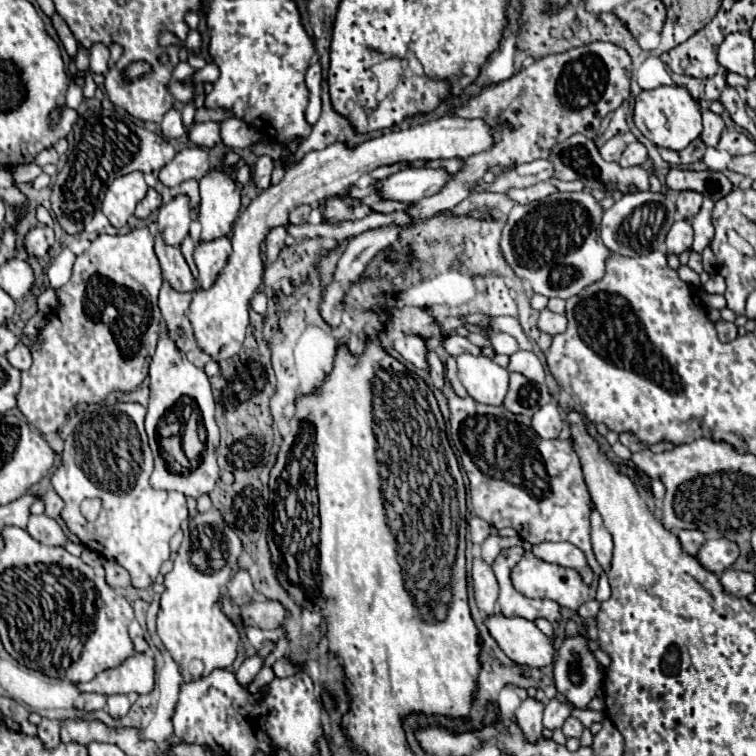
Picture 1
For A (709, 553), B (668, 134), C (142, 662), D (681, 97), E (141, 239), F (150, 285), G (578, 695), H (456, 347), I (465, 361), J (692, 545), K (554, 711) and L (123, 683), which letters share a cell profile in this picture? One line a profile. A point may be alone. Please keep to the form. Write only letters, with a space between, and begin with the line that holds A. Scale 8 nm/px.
A
B D
C L
E F
G
H
I
J
K

